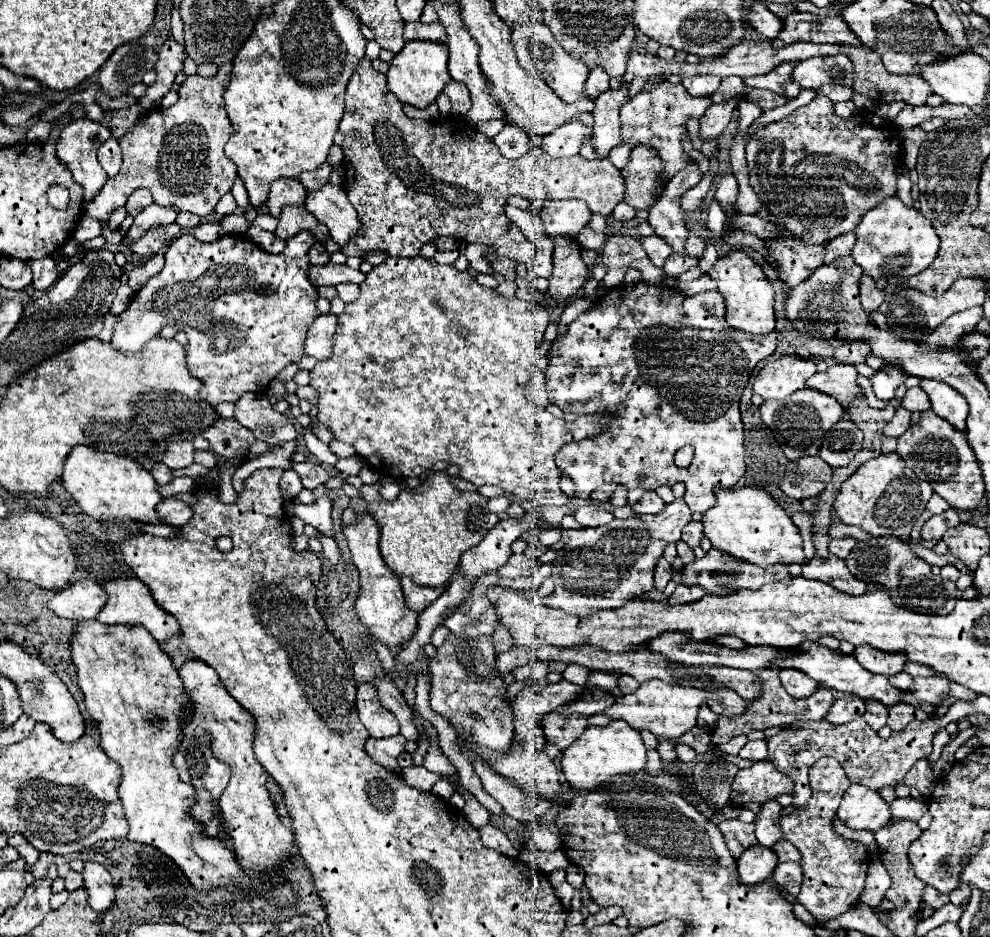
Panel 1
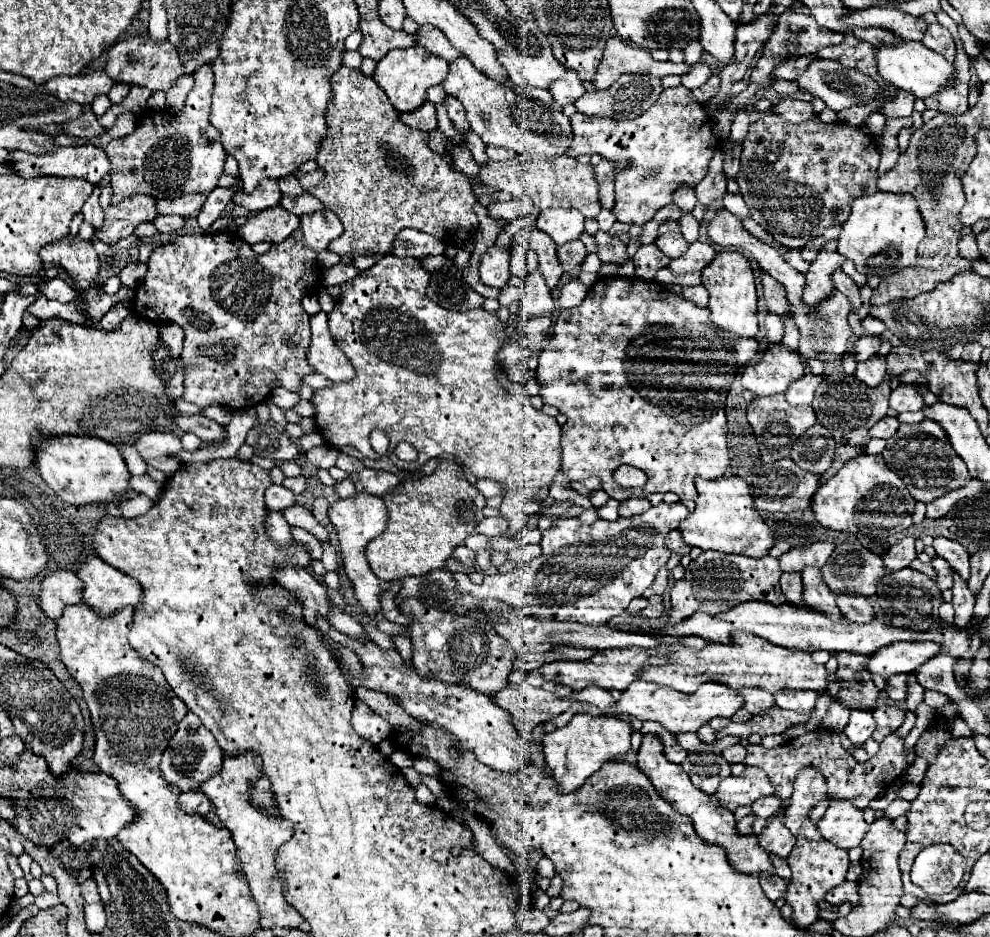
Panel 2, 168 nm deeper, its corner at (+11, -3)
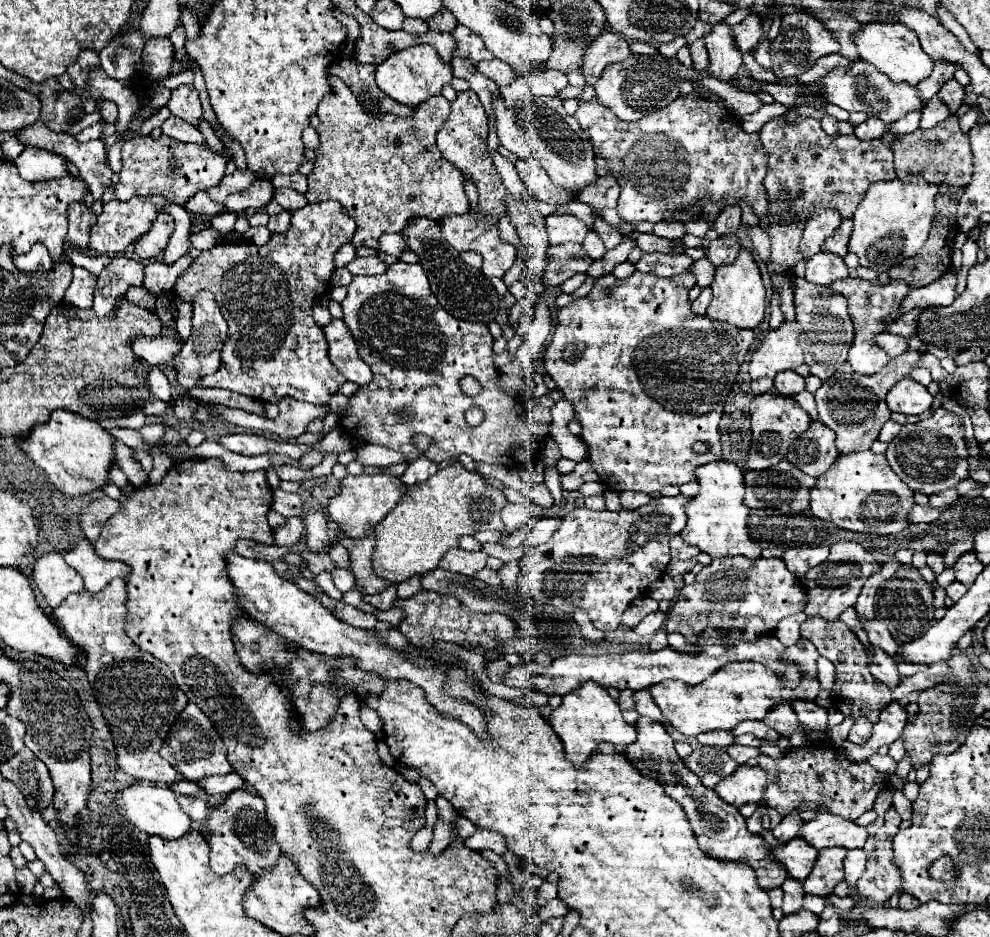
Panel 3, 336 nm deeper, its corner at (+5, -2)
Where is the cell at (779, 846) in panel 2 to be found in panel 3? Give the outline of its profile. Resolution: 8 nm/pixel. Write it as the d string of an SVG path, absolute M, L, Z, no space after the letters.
M792 838L782 848L772 848L772 854L778 862L782 862L788 868L790 878L804 882L804 878L808 878L812 870L812 864L816 862L818 850L800 838Z

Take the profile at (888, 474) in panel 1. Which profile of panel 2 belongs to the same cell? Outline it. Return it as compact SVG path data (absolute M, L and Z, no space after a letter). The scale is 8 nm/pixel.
M860 455L850 459L812 499L812 509L820 525L872 539L886 539L908 529L912 525L914 505L916 499L906 491L904 481L886 467L882 455Z

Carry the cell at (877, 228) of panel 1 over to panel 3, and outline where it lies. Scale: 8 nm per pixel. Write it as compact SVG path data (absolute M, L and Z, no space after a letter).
M906 176L872 184L852 216L854 230L848 242L848 250L860 258L860 266L886 272L918 254L932 226L936 194L938 186L926 182L922 176Z

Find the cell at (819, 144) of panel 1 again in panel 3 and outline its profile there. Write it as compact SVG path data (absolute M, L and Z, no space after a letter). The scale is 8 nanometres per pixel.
M782 116L774 118L760 130L760 142L768 154L766 190L770 196L776 196L776 200L772 200L774 204L772 212L784 216L784 224L806 222L816 206L826 206L826 208L832 206L840 210L842 218L852 218L856 206L860 204L860 198L864 198L864 194L874 182L896 178L892 166L894 154L886 144L882 144L880 140L858 140L854 134L832 138L820 128L820 122L814 118L800 118L794 124L786 124Z

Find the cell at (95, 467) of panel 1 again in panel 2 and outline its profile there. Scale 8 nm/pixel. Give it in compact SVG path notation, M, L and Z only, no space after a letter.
M62 435L62 437L38 437L38 439L34 439L34 449L38 449L38 453L36 453L36 465L38 465L38 469L40 469L42 479L48 481L48 485L56 491L56 495L58 495L62 501L70 503L70 505L120 503L120 501L124 501L124 493L130 491L130 473L128 473L128 469L126 469L126 463L124 463L124 459L122 459L122 453L120 453L120 449L118 449L116 445L112 445L112 443L108 443L108 441L102 441L102 439L96 439L96 437L72 437L72 435Z

